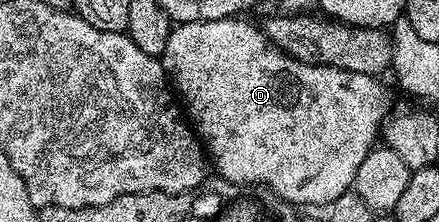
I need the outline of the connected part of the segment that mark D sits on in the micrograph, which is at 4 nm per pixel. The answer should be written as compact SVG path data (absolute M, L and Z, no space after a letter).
M246 18L188 22L171 27L168 46L160 59L184 104L186 99L189 123L204 141L213 171L215 168L221 179L233 184L265 186L295 206L329 206L340 194L351 191L356 170L360 170L360 162L375 147L380 125L388 116L381 79L300 62L275 48L265 31L259 25L257 28L249 24Z

